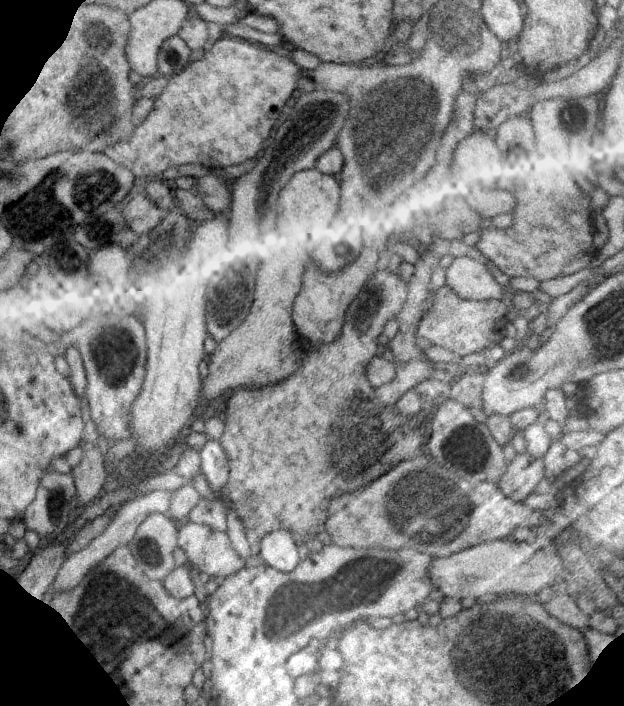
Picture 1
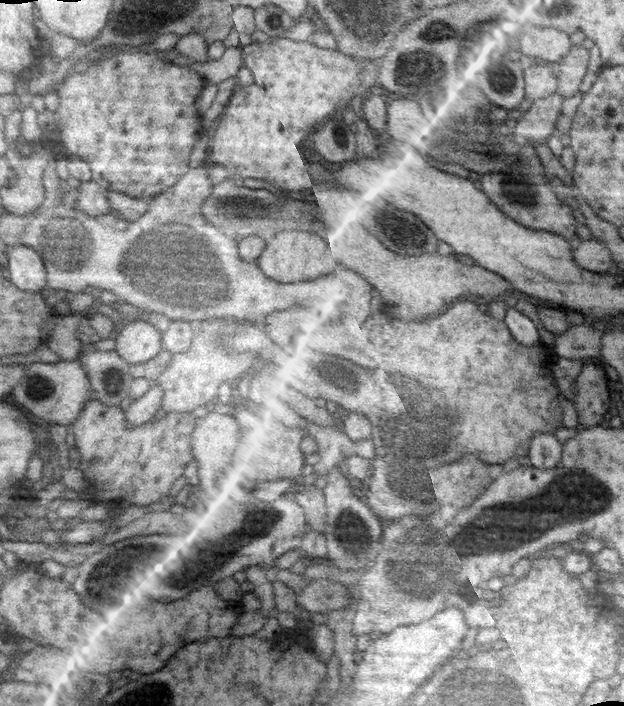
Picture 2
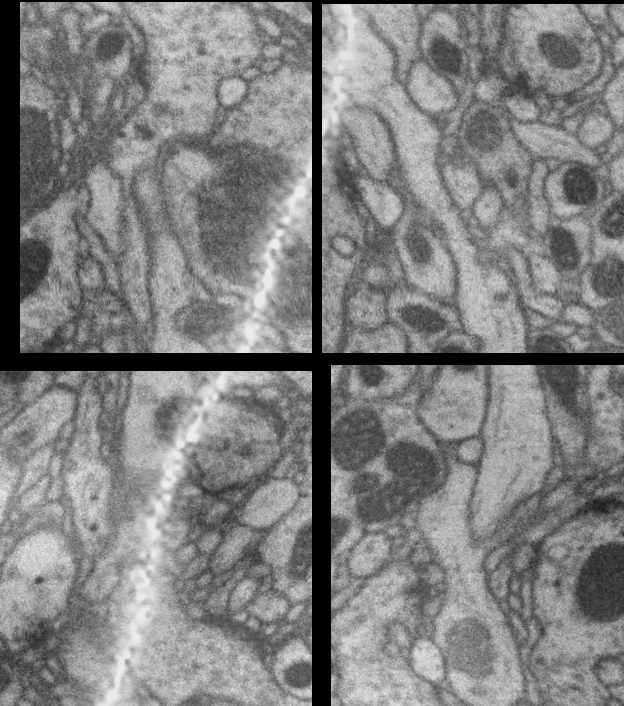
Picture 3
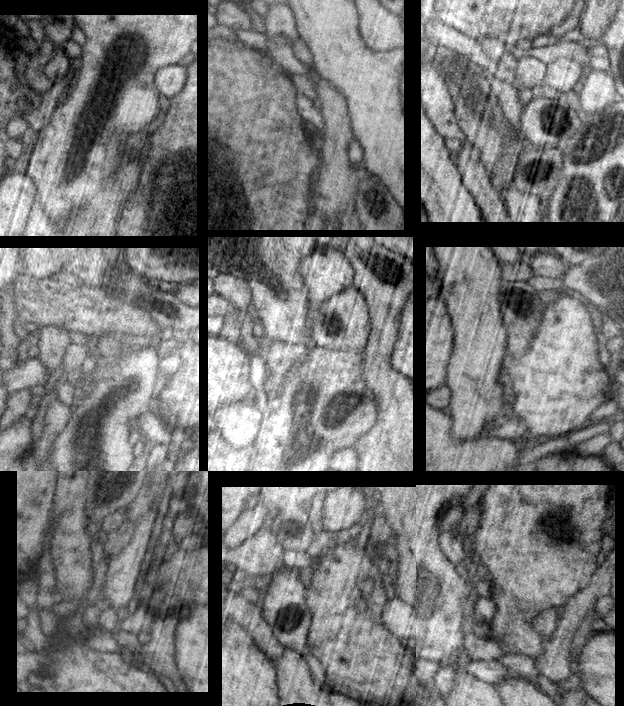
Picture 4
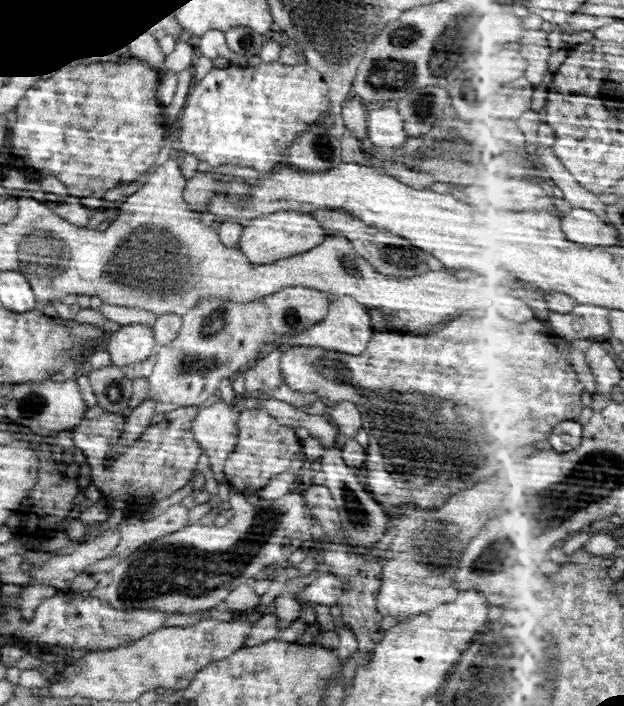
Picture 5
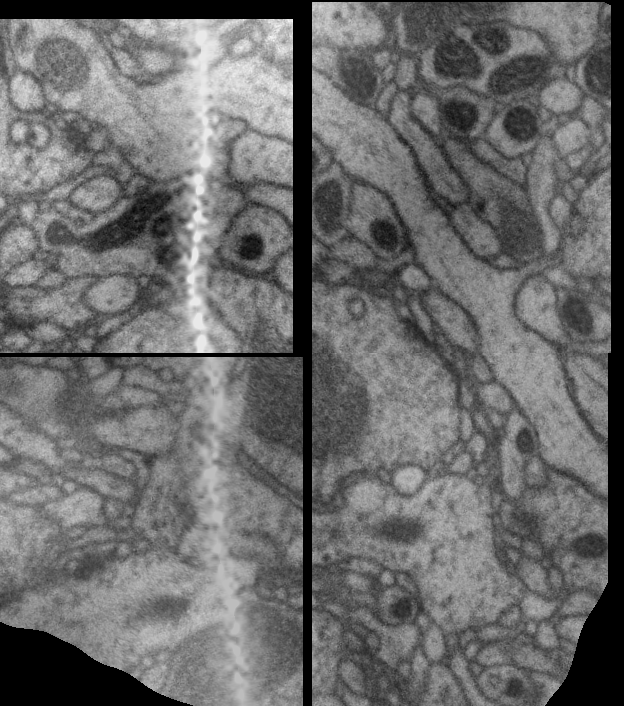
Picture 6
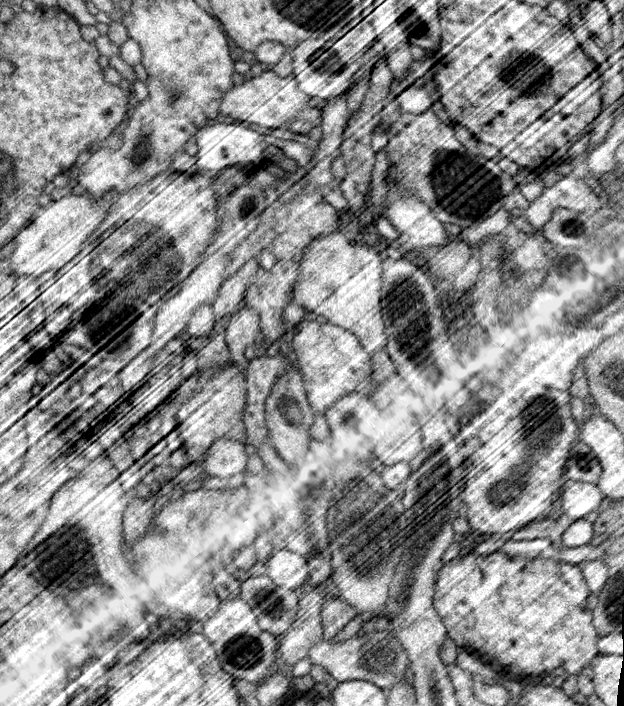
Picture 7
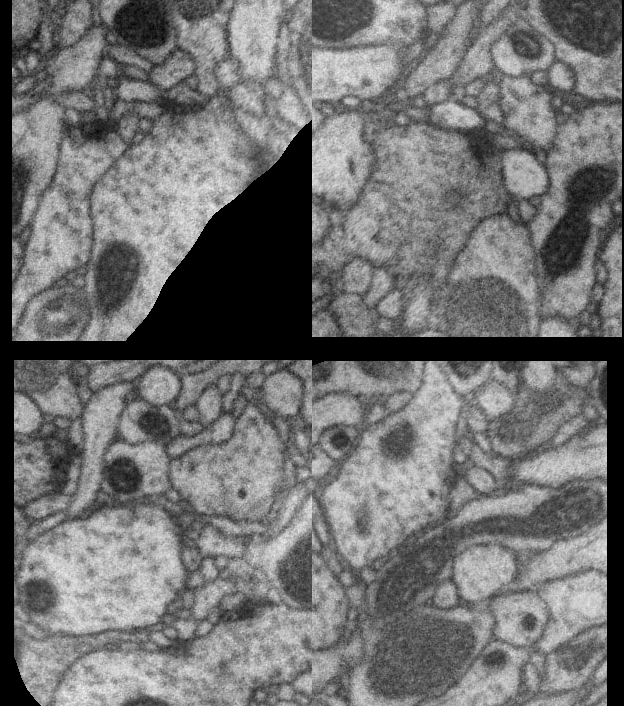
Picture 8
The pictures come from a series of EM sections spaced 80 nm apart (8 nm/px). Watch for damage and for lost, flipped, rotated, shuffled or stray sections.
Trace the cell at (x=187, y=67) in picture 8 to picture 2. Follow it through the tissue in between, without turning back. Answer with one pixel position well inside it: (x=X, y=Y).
(x=322, y=596)

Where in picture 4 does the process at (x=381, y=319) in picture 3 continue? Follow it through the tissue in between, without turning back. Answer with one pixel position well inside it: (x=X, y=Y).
(x=327, y=272)

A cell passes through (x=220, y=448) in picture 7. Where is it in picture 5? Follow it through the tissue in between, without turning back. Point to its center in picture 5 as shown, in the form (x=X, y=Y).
(x=214, y=429)

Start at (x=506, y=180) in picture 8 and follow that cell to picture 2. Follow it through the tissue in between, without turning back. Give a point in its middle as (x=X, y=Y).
(x=544, y=450)

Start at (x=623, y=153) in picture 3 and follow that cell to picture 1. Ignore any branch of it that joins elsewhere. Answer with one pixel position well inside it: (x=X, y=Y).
(x=9, y=273)

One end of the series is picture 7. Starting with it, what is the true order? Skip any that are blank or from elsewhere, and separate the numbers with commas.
7, 8, 1, 2, 5, 4, 6, 3

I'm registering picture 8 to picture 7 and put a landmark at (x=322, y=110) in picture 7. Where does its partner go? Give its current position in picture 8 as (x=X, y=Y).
(x=485, y=76)

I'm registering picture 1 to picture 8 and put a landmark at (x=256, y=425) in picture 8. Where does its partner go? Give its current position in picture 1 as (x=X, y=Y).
(x=503, y=257)

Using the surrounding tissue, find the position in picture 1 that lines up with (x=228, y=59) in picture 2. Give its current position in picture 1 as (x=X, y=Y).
(x=210, y=8)

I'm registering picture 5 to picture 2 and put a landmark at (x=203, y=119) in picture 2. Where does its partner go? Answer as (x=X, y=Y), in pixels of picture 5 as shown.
(x=165, y=118)

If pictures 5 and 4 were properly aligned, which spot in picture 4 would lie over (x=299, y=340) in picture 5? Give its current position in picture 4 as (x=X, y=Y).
(x=311, y=327)

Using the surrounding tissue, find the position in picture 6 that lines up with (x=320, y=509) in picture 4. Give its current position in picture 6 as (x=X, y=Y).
(x=82, y=215)

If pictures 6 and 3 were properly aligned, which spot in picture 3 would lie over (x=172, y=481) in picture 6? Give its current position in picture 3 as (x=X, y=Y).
(x=137, y=323)

